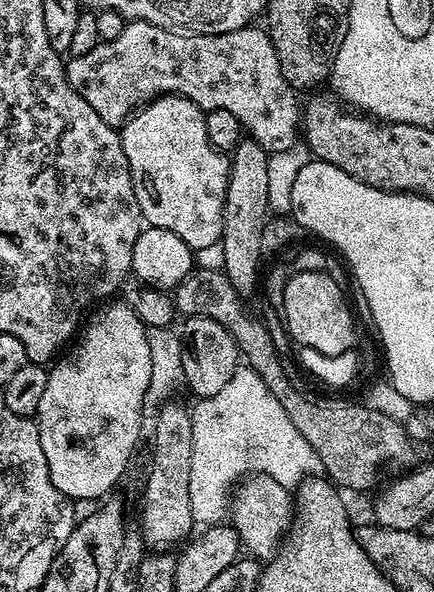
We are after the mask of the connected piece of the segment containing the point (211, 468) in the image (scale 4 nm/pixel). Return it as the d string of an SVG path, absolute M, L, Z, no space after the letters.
M238 367L235 371L235 375L231 375L231 380L229 380L216 395L202 397L196 404L197 406L194 404L191 409L193 418L191 419L191 484L189 491L191 491L191 515L198 526L208 527L210 525L220 525L226 520L227 510L231 505L231 490L238 483L244 481L246 477L252 477L254 475L270 477L271 479L275 479L275 483L279 483L285 489L293 491L306 479L312 478L314 474L316 474L313 472L318 472L319 464L315 451L311 445L299 435L299 431L295 429L294 424L292 424L287 417L287 412L283 409L282 404L280 404L272 395L271 391L268 390L267 383L263 383L263 379L259 379L259 375L255 375L253 369Z

